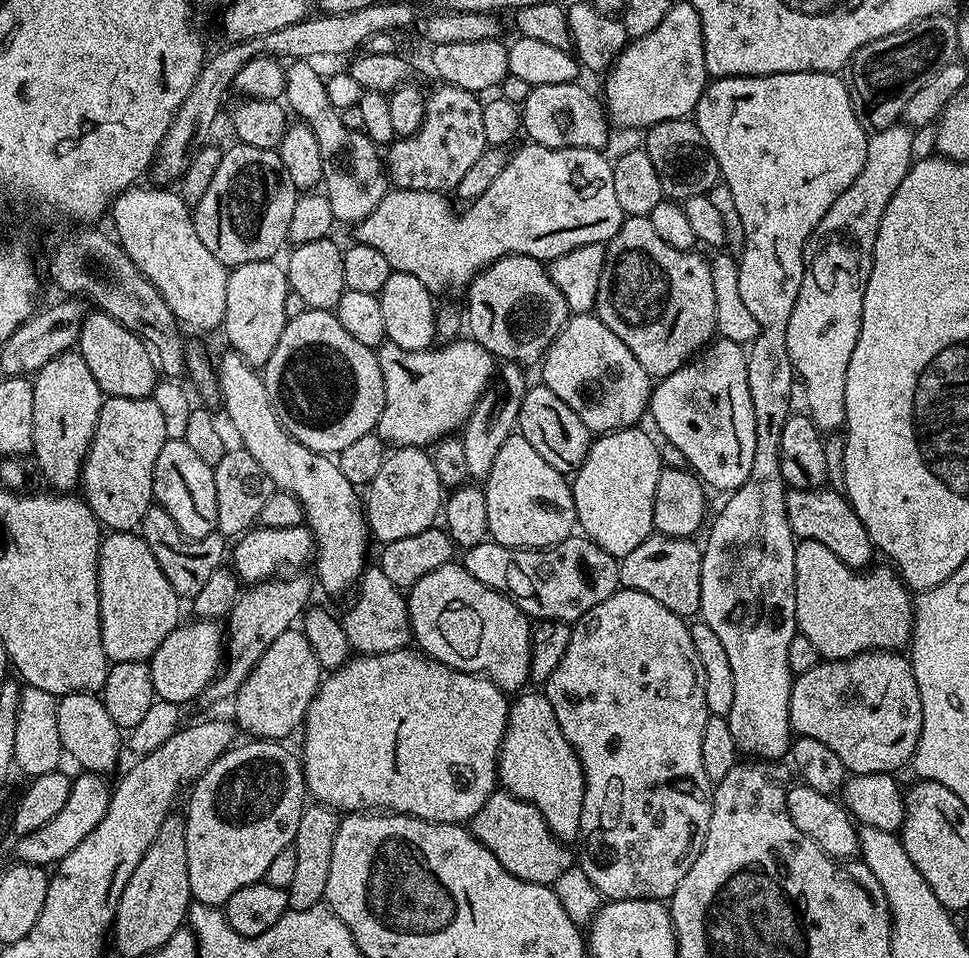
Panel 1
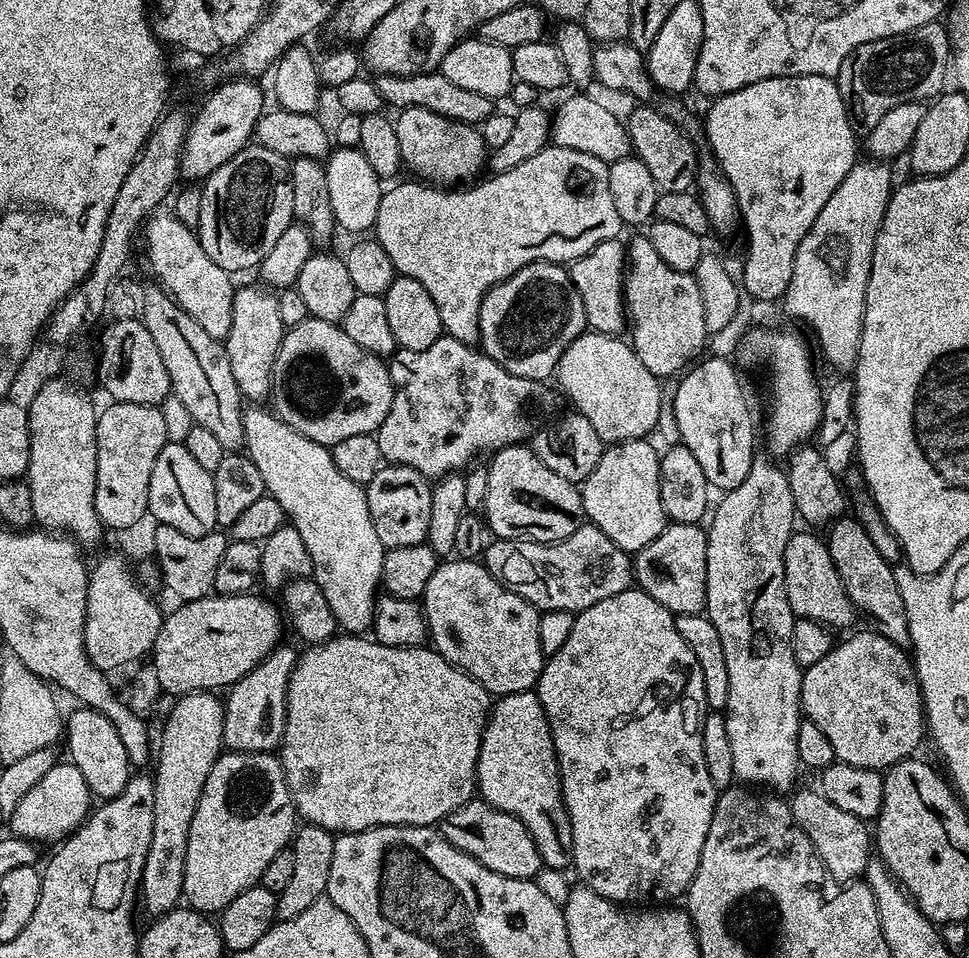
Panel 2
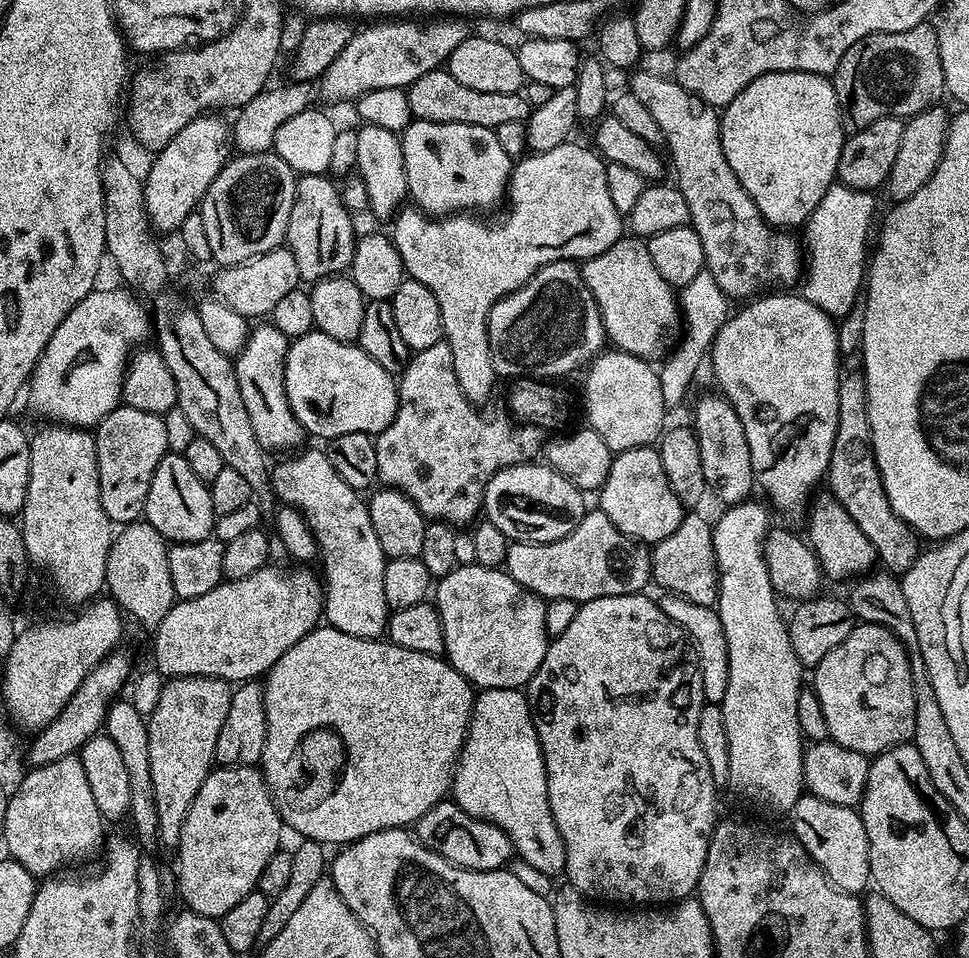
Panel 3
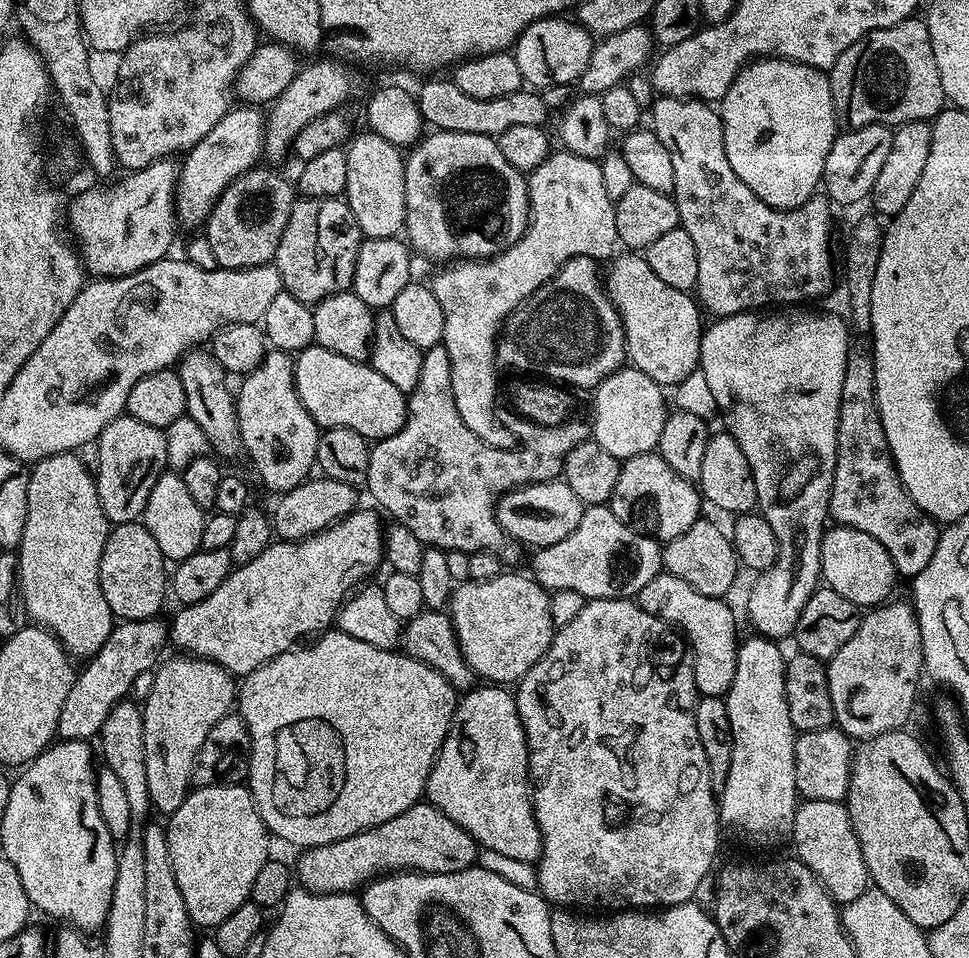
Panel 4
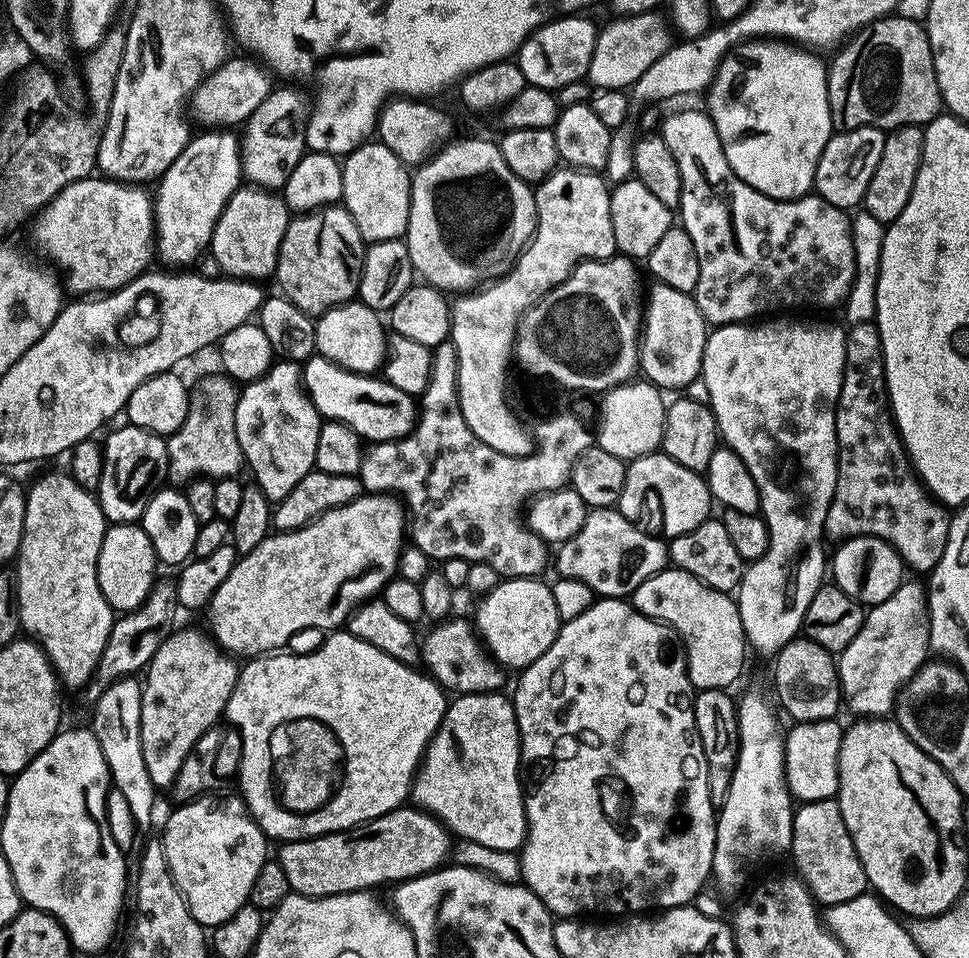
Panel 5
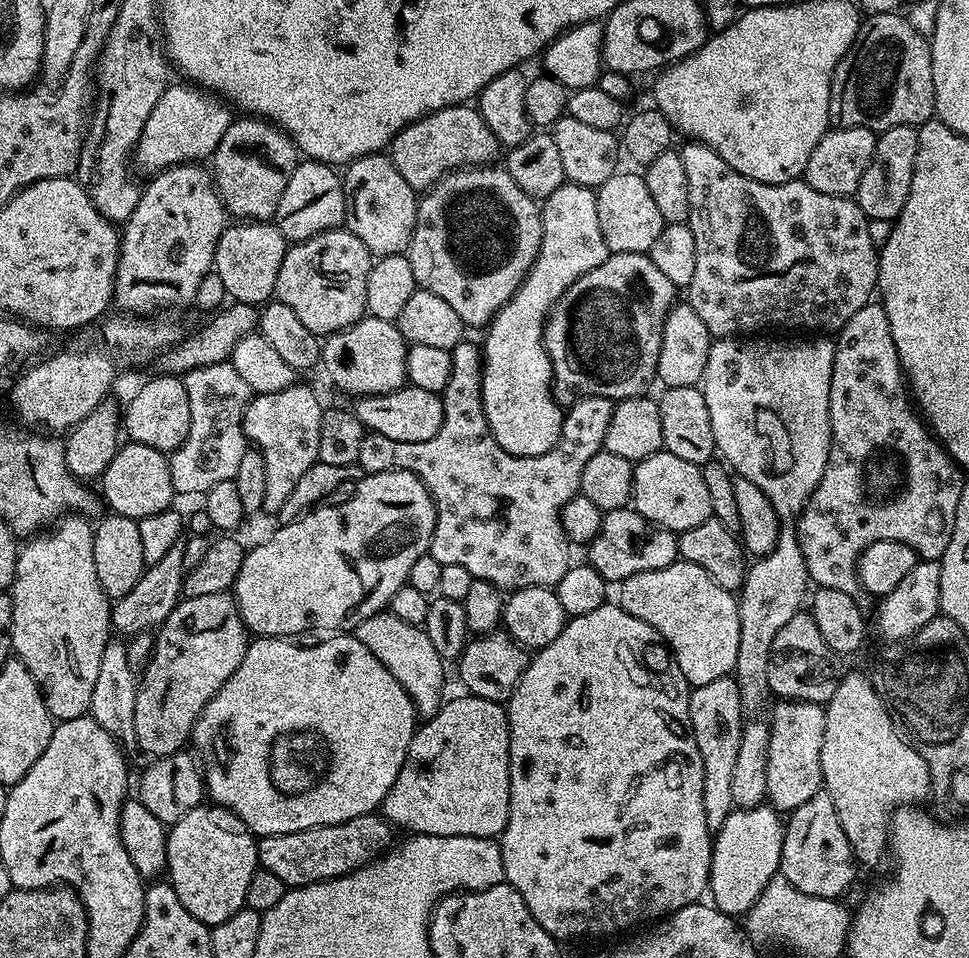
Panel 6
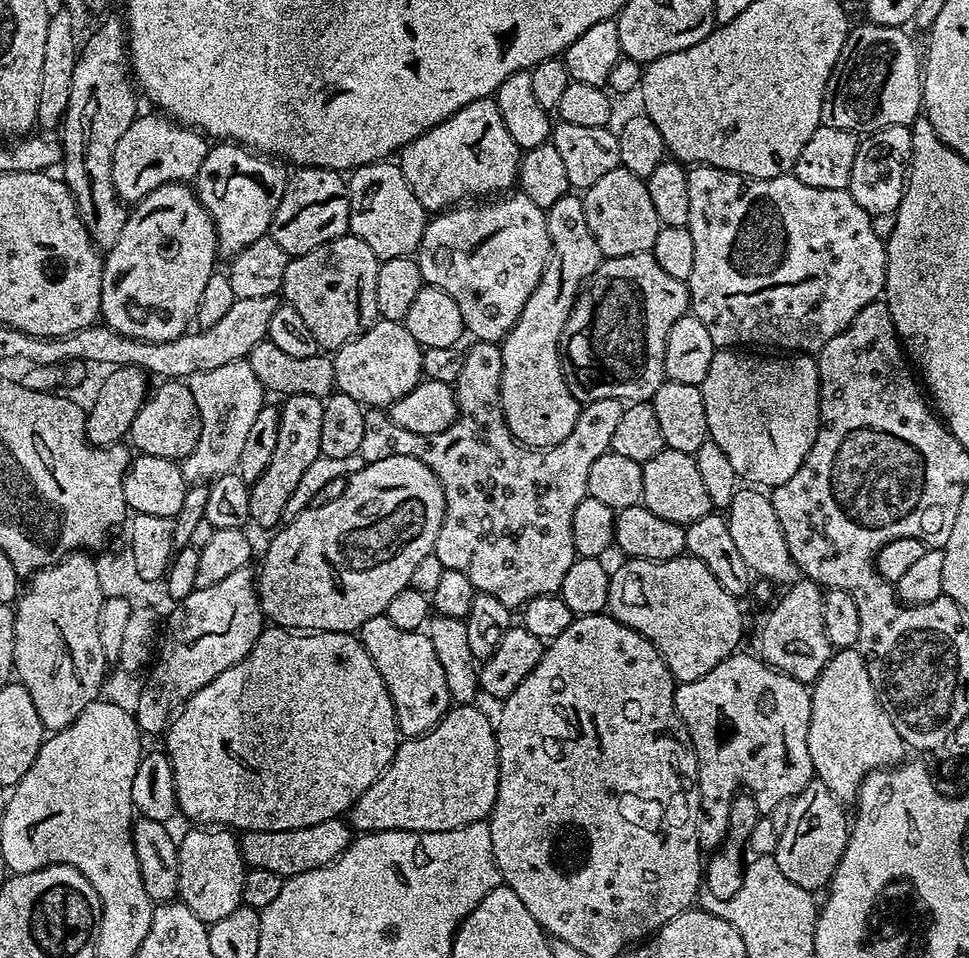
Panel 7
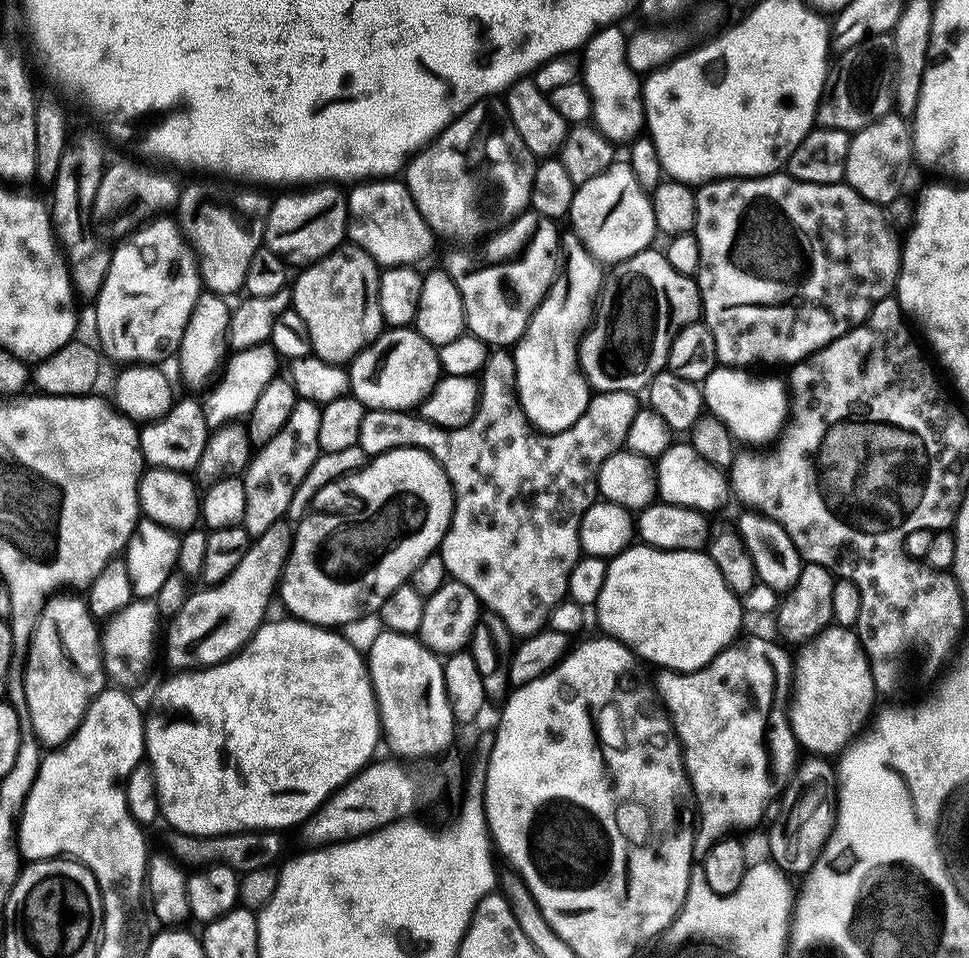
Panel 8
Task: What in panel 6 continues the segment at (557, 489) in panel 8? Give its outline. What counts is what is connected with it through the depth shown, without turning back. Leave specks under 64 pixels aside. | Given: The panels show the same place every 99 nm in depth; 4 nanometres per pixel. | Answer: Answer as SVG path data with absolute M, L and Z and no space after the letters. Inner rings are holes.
M461 342L451 349L452 369L450 370L450 382L442 393L444 401L444 421L438 430L438 434L434 434L434 438L430 438L426 442L404 442L391 440L390 438L369 431L362 438L362 447L358 450L358 458L356 463L360 465L365 473L388 472L391 468L401 468L407 472L414 473L420 481L428 487L428 492L432 495L432 505L436 507L436 525L434 526L434 534L432 541L428 547L428 552L442 566L449 564L450 566L463 566L466 570L470 570L470 574L477 580L485 580L490 582L495 588L501 590L515 590L517 588L552 588L562 578L562 574L566 574L566 570L570 567L570 559L568 560L568 548L570 549L570 541L568 535L564 533L564 527L560 521L560 513L570 501L580 495L580 483L582 482L582 470L586 470L586 462L590 462L590 458L594 458L594 454L598 454L604 448L604 439L606 438L606 430L610 430L610 418L612 417L613 401L606 399L604 396L582 396L575 402L576 405L570 407L564 414L564 428L560 431L560 441L550 449L546 454L538 454L537 456L515 456L506 450L502 450L502 446L498 446L498 442L492 437L492 431L488 429L488 423L484 417L484 403L480 400L480 373L482 371L482 352L479 347L476 348L467 342Z

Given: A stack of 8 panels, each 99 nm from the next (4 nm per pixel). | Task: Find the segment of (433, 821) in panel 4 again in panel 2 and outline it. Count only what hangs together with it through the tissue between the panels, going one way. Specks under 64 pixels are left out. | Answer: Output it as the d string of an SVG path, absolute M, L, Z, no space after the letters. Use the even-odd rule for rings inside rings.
M479 798L467 800L465 804L458 806L458 810L446 814L446 818L438 825L438 831L441 836L446 838L446 842L450 842L458 850L470 854L470 858L474 858L482 866L486 866L486 870L494 870L494 874L502 874L506 878L531 880L540 873L542 861L538 846L534 844L534 838L530 838L530 830L526 830L526 826L522 826L522 822L518 822L518 818L514 814L506 814L502 810L490 806L485 800Z

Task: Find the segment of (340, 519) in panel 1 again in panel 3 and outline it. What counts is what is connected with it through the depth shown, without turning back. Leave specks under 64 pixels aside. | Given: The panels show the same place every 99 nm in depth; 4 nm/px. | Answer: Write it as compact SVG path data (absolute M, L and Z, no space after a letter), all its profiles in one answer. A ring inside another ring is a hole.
M316 448L310 449L309 452L304 451L305 450L300 450L295 454L289 455L287 458L284 458L289 458L289 460L284 460L281 464L273 463L270 468L270 479L272 481L272 491L275 492L277 501L279 501L281 505L297 508L306 518L306 522L310 526L310 530L316 539L318 560L319 563L324 563L324 572L322 571L322 587L324 589L323 619L327 621L331 627L342 630L342 634L354 634L354 638L366 638L367 640L381 639L388 631L388 617L390 615L390 609L386 602L386 593L384 593L382 587L382 574L384 573L386 557L382 550L382 545L378 543L378 534L374 534L374 526L370 522L370 514L368 513L365 497L361 495L357 489L351 488L346 482L342 482L342 477L338 474L338 470L334 470L334 466L330 466L330 458L328 457L327 451L320 449L319 452Z

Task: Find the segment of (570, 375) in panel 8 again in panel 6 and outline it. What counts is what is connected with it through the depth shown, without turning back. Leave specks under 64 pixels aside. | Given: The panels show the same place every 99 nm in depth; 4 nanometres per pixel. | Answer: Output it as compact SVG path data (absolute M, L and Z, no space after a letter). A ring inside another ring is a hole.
M565 182L543 201L540 208L542 222L542 242L536 255L536 261L525 274L520 289L509 298L496 317L487 325L483 333L482 343L482 371L480 373L480 400L484 403L484 417L492 437L506 450L515 456L537 456L546 454L560 441L560 431L564 428L565 409L556 405L552 397L554 389L552 363L548 352L544 349L544 324L548 321L548 314L562 294L582 274L602 266L610 253L606 242L602 238L602 226L598 226L598 206L596 194L591 188L584 188L581 184Z

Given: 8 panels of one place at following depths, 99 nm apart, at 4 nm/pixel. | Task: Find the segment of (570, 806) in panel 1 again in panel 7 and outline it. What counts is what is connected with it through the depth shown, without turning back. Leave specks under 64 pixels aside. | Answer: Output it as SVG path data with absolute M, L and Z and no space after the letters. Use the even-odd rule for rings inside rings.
M475 703L456 704L449 707L440 719L436 727L431 728L419 738L401 739L400 745L396 748L396 753L388 769L374 781L364 793L357 798L356 803L350 809L350 824L357 833L365 832L441 832L442 830L454 830L464 828L467 824L478 824L487 821L492 814L492 807L496 805L496 795L498 794L498 782L500 781L500 751L496 745L496 730L493 721L488 721L488 716L482 709L476 708Z

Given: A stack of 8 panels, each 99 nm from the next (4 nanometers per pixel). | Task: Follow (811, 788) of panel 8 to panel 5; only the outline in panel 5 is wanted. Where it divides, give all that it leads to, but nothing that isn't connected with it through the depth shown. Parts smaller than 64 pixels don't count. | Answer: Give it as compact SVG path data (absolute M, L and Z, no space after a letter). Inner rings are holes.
M835 799L809 800L801 803L795 809L792 817L792 847L790 857L796 863L795 871L799 879L803 881L808 891L812 893L817 901L820 900L824 906L838 903L850 902L866 892L869 887L868 879L864 873L862 862L854 850L854 842L850 838L850 830L846 828L846 822L842 820L842 810Z

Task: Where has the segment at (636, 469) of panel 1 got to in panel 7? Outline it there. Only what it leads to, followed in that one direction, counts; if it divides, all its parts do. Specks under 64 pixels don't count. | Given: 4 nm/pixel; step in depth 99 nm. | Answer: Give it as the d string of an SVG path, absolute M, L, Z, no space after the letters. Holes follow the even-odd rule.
M665 447L663 452L654 454L654 458L646 461L642 467L642 504L654 514L658 514L658 518L666 518L675 524L687 526L713 511L710 498L706 494L706 486L702 482L702 474L696 465L695 455Z

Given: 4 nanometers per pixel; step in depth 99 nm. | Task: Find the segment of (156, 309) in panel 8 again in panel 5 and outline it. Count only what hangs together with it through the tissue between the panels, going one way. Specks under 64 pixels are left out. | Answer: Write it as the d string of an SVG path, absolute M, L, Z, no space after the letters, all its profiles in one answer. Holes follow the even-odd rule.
M206 130L202 136L193 135L187 146L174 158L172 165L164 171L155 185L154 192L154 252L160 255L164 264L195 265L212 243L214 228L222 210L230 202L236 189L241 187L242 173L240 170L240 143L235 135L228 130Z

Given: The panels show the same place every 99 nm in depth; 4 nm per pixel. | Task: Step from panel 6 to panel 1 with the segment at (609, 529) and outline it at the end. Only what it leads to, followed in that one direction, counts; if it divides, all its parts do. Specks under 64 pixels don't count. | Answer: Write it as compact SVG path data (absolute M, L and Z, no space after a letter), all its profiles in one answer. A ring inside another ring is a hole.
M583 534L567 536L561 544L553 544L550 548L511 548L489 538L478 546L467 549L463 556L462 563L467 572L474 574L478 582L486 582L486 586L503 592L533 621L578 621L582 614L594 610L598 602L606 602L606 598L610 598L620 588L619 559L606 554L606 550L602 550Z

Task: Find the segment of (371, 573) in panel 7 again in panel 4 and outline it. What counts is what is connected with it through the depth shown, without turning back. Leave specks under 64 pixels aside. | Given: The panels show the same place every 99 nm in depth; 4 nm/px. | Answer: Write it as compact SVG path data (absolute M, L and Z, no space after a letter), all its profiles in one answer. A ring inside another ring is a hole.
M357 510L351 512L344 519L336 521L335 524L331 524L329 528L324 528L318 534L308 536L305 540L281 540L277 539L275 542L269 544L266 550L262 550L262 554L258 554L258 558L254 558L246 564L242 564L233 567L232 571L228 573L228 576L222 582L222 586L218 586L218 590L214 590L214 594L210 594L210 598L202 598L202 602L197 604L185 604L179 610L173 620L170 620L170 640L173 644L176 643L181 653L190 656L199 656L201 660L212 660L218 666L222 666L226 671L231 672L233 677L243 678L249 676L254 670L258 670L258 666L262 666L266 662L270 662L278 654L283 652L293 651L294 645L303 636L311 637L313 634L320 634L329 627L328 624L337 619L340 611L341 604L348 599L350 593L361 582L367 581L368 576L375 570L379 564L385 563L384 558L384 533L386 531L385 525L380 525L380 520L372 512L363 512L363 510Z

